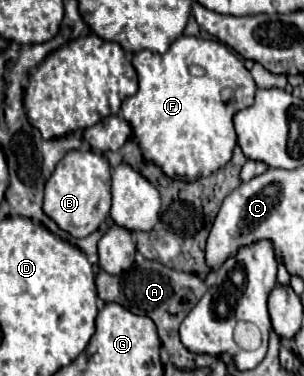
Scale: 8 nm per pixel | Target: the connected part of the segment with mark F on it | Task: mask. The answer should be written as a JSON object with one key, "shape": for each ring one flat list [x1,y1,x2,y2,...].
{"shape":[[181,35,165,55,151,51,135,53,133,67,139,77,139,91,123,101,121,117,129,123,133,139,141,147,143,159,157,165,167,177,187,181,209,177,211,173,225,167,237,145,233,117,235,113,253,105,257,91,255,81,245,69,243,61,233,51,229,51,227,45,215,39]]}

